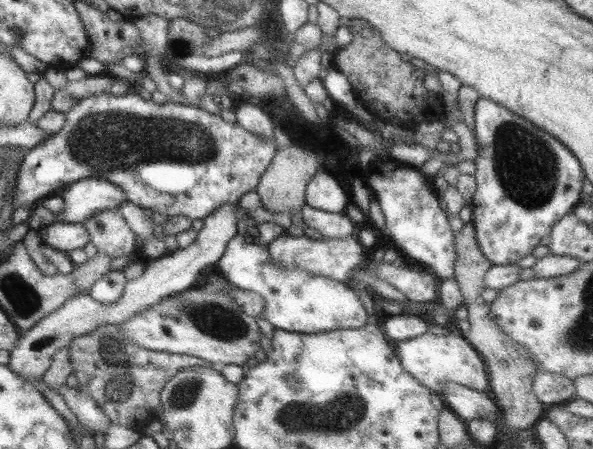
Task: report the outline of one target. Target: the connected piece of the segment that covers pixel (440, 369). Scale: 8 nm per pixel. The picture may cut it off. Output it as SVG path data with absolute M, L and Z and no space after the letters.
M425 332L407 340L393 341L391 344L403 370L419 382L419 385L429 389L441 399L444 398L441 391L445 383L459 383L477 392L490 390L484 360L463 336L443 336Z

